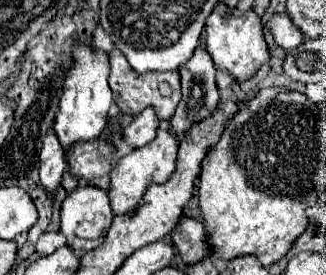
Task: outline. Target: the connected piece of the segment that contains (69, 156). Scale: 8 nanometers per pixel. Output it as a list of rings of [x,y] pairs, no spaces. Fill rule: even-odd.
[[[78,141],[78,145],[70,147],[72,149],[66,149],[66,163],[70,173],[76,179],[86,179],[94,187],[108,189],[108,173],[112,169],[116,149],[102,141]]]

